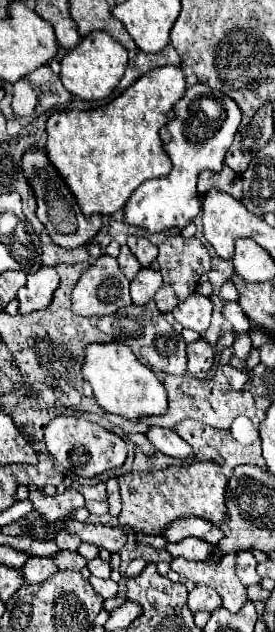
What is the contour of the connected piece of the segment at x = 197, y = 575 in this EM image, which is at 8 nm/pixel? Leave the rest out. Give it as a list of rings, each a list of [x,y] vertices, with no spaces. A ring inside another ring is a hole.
[[[180,557],[171,561],[170,568],[196,585],[214,587],[222,597],[222,605],[234,613],[250,601],[246,587],[236,577],[236,557],[222,557],[218,563],[188,563]]]

